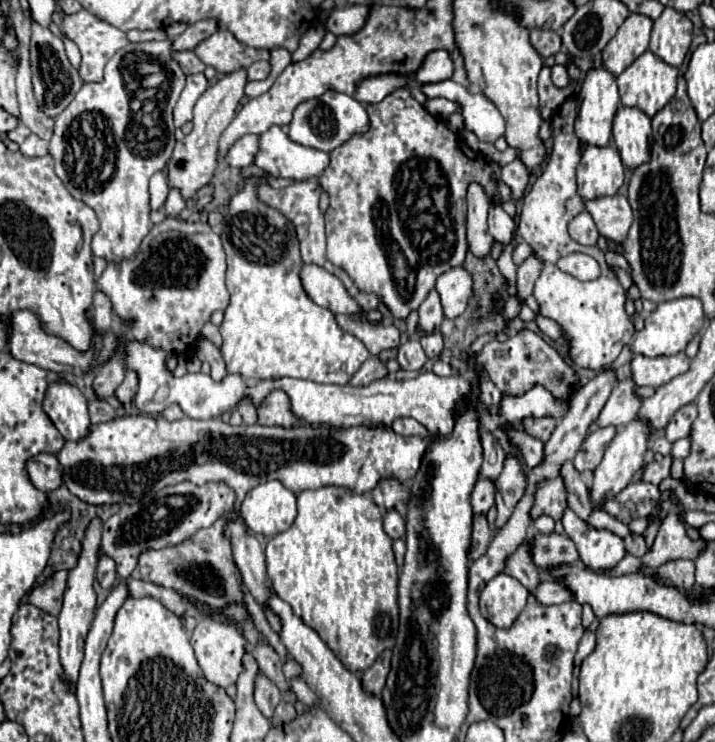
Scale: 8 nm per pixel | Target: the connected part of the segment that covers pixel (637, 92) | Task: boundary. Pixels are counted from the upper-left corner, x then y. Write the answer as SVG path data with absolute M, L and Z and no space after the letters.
M646 51L630 67L626 67L620 73L620 77L616 79L618 89L620 89L620 105L622 107L636 107L636 109L644 111L648 117L654 117L660 109L666 107L666 103L676 93L676 77L678 77L676 67L666 65L664 61L656 59L656 55Z

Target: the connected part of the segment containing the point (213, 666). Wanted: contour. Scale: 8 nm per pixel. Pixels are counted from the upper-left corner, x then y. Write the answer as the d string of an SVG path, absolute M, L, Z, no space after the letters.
M202 617L202 619L198 619L198 625L190 637L190 643L194 647L198 665L210 683L214 683L218 687L228 687L228 685L234 685L238 681L240 673L244 671L242 657L248 651L248 641L234 625L216 621L212 617Z

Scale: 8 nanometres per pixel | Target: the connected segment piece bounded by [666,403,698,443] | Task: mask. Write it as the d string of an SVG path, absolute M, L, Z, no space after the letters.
M690 403L688 407L682 407L674 417L672 417L672 423L668 423L666 427L666 439L670 443L678 441L678 439L684 439L692 433L692 423L694 419L698 417L698 411L696 411L696 405Z

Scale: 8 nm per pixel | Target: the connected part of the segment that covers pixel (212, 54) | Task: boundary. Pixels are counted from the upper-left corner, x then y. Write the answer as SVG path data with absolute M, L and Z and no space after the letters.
M216 31L200 45L196 45L194 53L206 63L212 65L218 73L232 73L240 67L248 67L254 61L270 59L266 49L254 49L240 43L230 31Z

